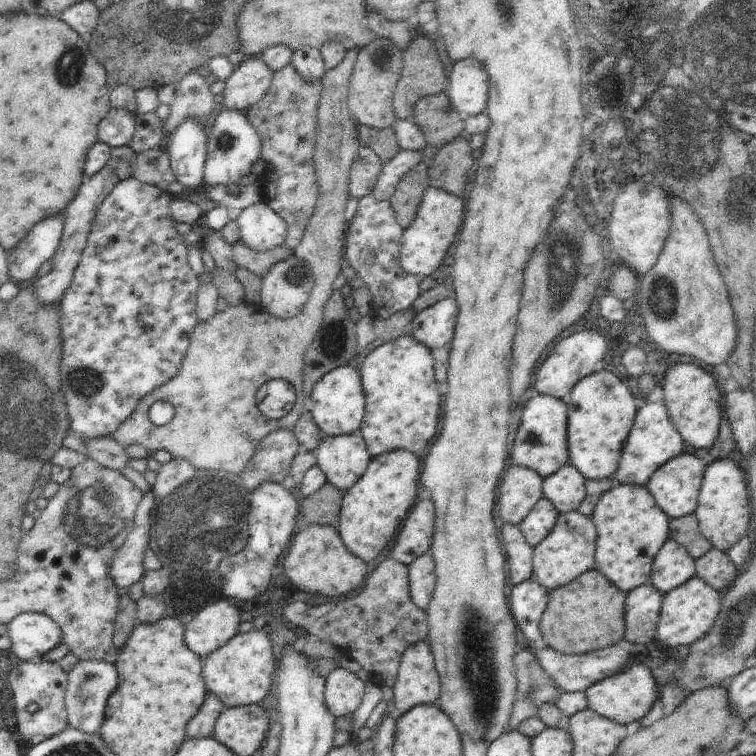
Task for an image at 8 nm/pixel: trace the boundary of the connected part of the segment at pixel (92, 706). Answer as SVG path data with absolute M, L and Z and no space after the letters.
M90 659L78 661L69 672L65 692L68 726L85 733L98 733L105 717L110 694L117 687L119 674L115 663Z

